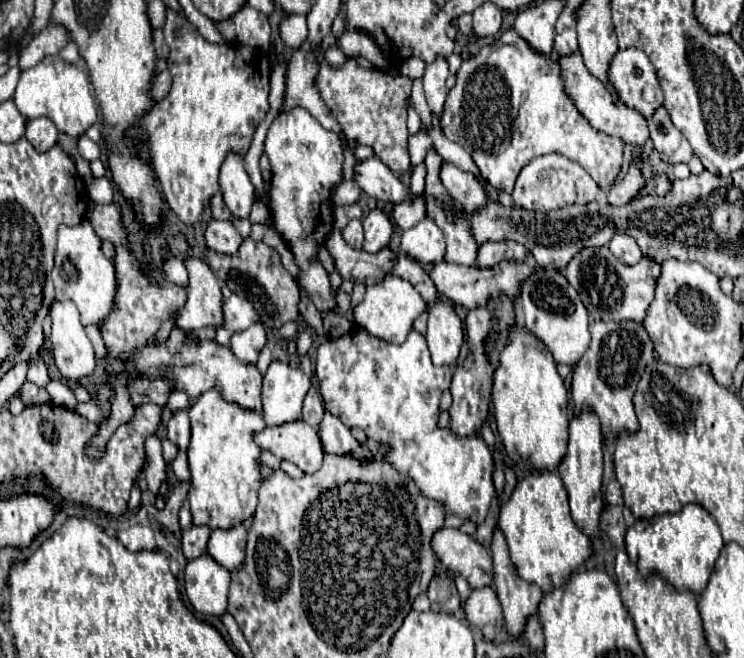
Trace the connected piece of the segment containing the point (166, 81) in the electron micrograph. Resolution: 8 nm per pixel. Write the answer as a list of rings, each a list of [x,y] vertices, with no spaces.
[[[163,71],[163,73],[159,73],[157,77],[155,77],[155,83],[153,83],[153,89],[151,89],[151,95],[155,97],[155,99],[165,99],[165,95],[169,93],[169,89],[171,89],[171,85],[173,85],[173,79],[171,79],[171,73],[169,71]]]

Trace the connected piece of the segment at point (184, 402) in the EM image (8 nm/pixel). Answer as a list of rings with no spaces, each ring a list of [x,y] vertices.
[[[175,389],[175,391],[171,393],[171,397],[169,397],[169,403],[167,403],[167,407],[169,407],[171,411],[179,411],[179,409],[183,409],[183,407],[187,407],[187,405],[189,405],[189,395],[187,395],[185,389]]]

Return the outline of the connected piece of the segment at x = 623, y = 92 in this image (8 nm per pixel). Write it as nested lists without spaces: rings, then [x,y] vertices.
[[[635,47],[617,51],[609,67],[609,79],[621,97],[621,101],[649,119],[659,107],[663,107],[663,91],[657,71],[649,57]]]

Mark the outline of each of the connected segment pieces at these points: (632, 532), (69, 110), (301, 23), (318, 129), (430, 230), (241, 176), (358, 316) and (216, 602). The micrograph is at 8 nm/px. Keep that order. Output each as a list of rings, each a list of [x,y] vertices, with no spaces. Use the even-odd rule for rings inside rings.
[[[685,505],[679,513],[669,513],[669,515],[657,515],[651,519],[639,519],[625,535],[625,547],[627,547],[627,555],[629,559],[639,567],[641,575],[649,575],[653,571],[657,571],[665,581],[669,581],[673,587],[677,587],[679,591],[693,591],[693,593],[701,593],[707,583],[709,577],[713,573],[717,555],[723,549],[723,537],[719,531],[719,525],[715,523],[715,519],[709,515],[707,509],[703,509],[701,505]]]
[[[47,55],[41,63],[21,73],[13,101],[25,119],[49,117],[55,127],[71,137],[81,137],[87,127],[97,123],[99,111],[89,87],[89,75],[71,63],[65,63],[59,55]]]
[[[291,15],[291,17],[283,19],[279,25],[279,31],[281,31],[281,39],[295,49],[305,45],[307,37],[309,37],[309,29],[307,29],[303,15]]]
[[[293,107],[281,109],[271,123],[265,139],[265,155],[269,157],[273,171],[269,211],[273,213],[277,231],[287,241],[287,247],[301,269],[299,285],[303,285],[319,311],[331,311],[335,307],[333,291],[329,287],[327,271],[315,261],[315,251],[333,227],[331,189],[343,179],[343,143],[337,135],[325,131],[307,109]]]
[[[425,217],[415,227],[403,231],[401,249],[421,265],[439,263],[445,255],[445,237],[435,221]]]
[[[231,151],[225,157],[219,175],[219,185],[223,201],[231,209],[231,213],[237,217],[249,217],[255,197],[255,187],[243,167],[243,153]]]
[[[385,275],[379,283],[367,285],[363,301],[353,307],[353,323],[377,339],[401,345],[407,333],[411,331],[413,321],[425,309],[427,309],[427,303],[423,301],[423,297],[415,291],[415,287],[409,281],[397,279],[395,275]]]
[[[205,553],[187,563],[185,591],[197,613],[223,617],[227,613],[229,571]]]

